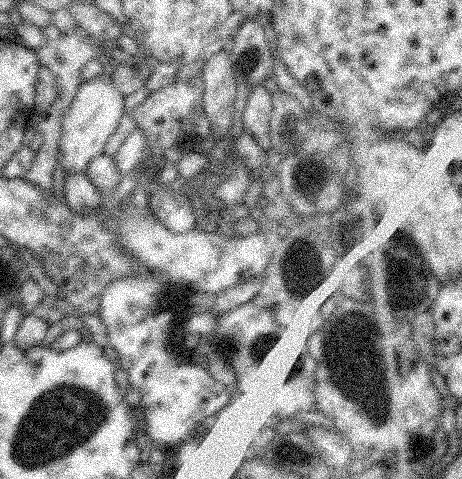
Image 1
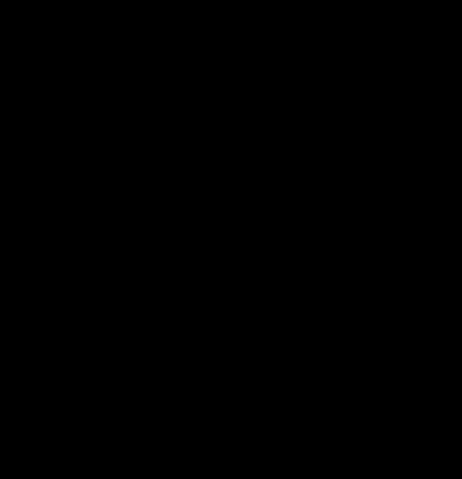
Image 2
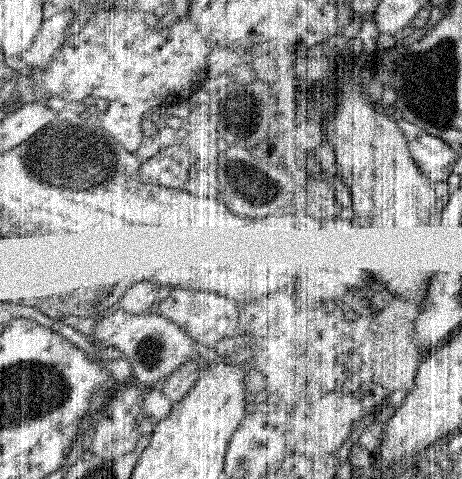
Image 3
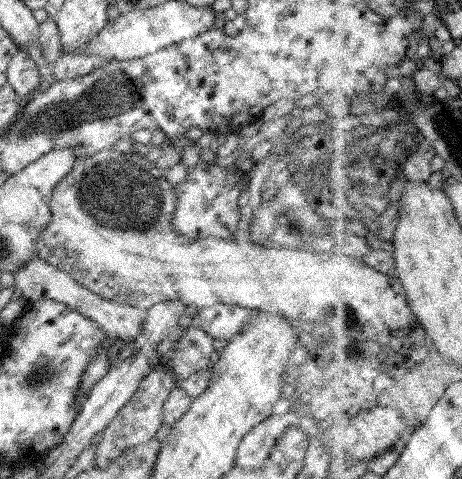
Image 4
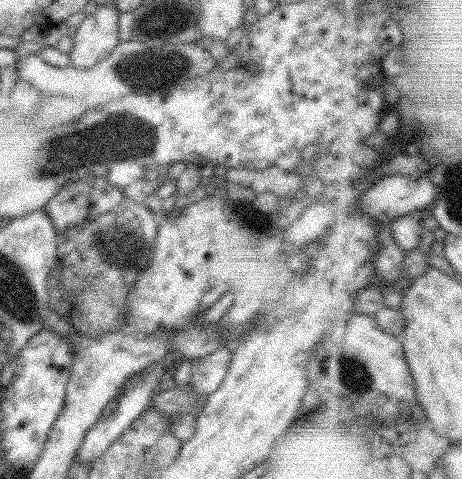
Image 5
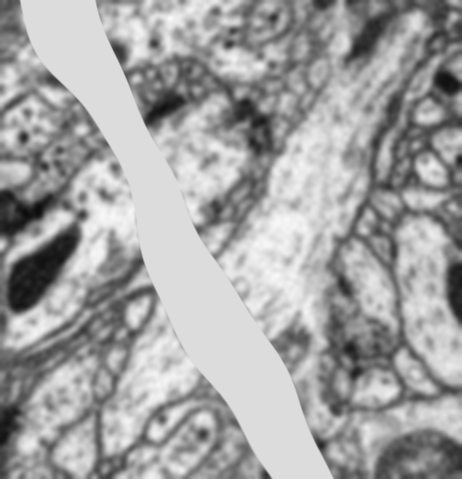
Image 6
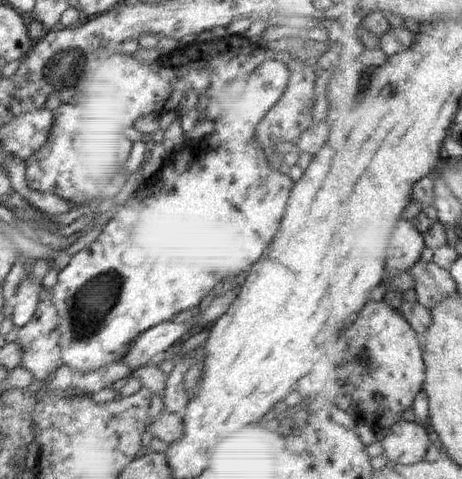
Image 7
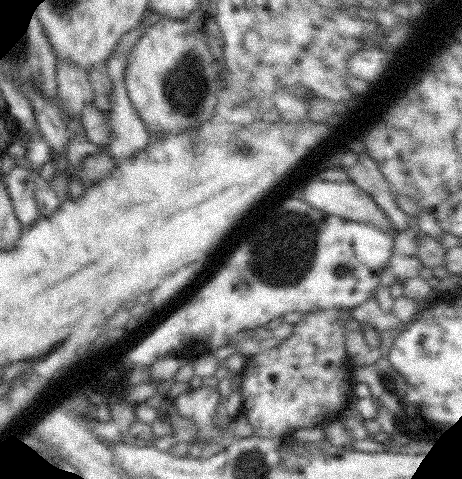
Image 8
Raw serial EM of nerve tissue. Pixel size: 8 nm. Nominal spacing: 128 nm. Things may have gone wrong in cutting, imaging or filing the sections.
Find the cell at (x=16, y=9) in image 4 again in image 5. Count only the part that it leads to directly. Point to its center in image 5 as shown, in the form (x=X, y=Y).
(x=132, y=69)

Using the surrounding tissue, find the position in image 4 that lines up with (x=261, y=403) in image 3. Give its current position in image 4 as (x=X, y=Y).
(x=286, y=409)

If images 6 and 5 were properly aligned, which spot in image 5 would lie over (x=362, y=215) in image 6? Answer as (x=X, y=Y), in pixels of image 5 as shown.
(x=384, y=299)

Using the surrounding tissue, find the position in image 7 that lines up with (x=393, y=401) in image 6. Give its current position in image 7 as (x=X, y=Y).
(x=407, y=460)

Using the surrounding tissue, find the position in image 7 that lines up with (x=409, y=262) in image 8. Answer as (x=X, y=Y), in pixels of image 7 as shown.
(x=42, y=332)

